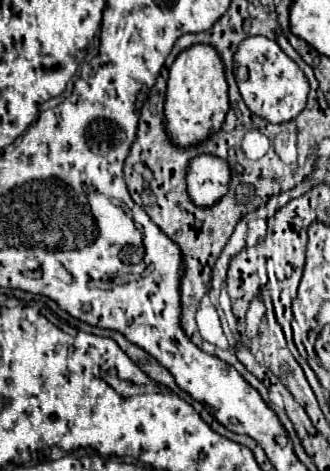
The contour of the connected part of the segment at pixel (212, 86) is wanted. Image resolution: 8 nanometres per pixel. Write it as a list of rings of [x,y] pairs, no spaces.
[[[194,44],[182,50],[170,66],[168,90],[166,90],[166,130],[174,144],[186,148],[206,140],[212,132],[220,130],[228,112],[228,82],[224,76],[224,64],[216,48],[210,44]]]

